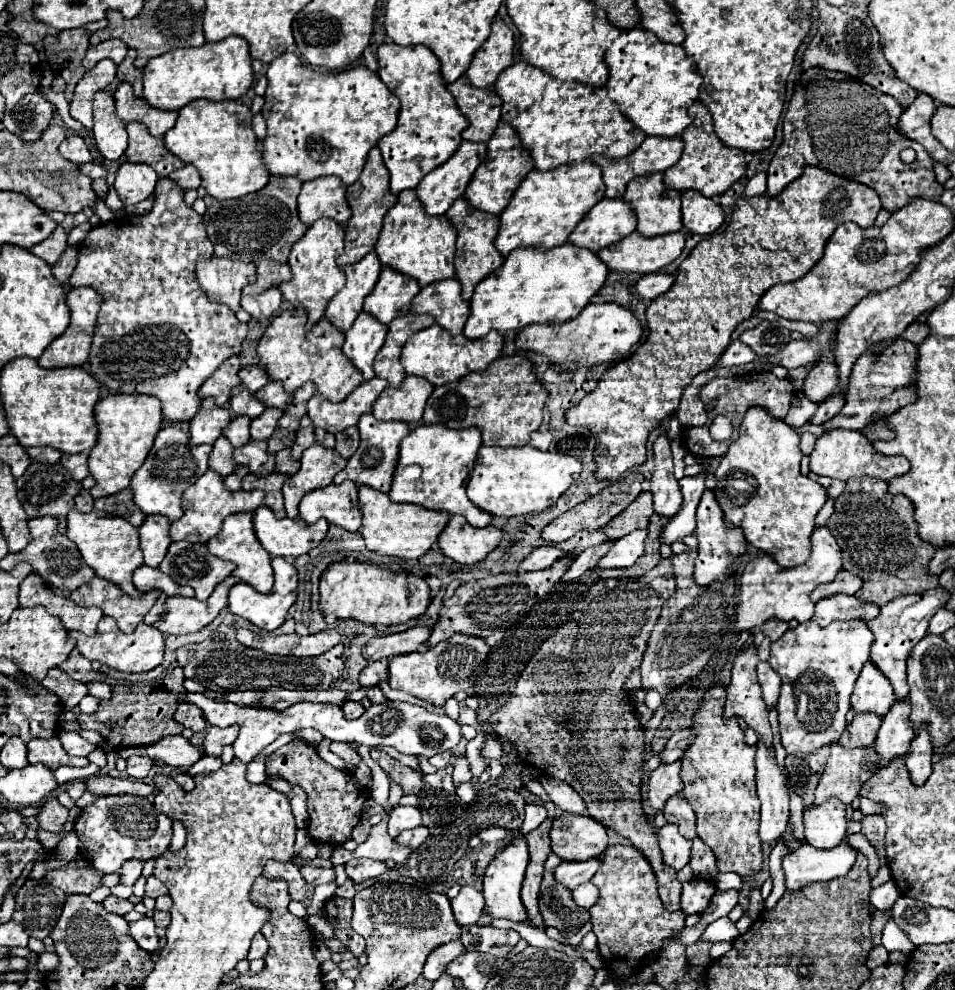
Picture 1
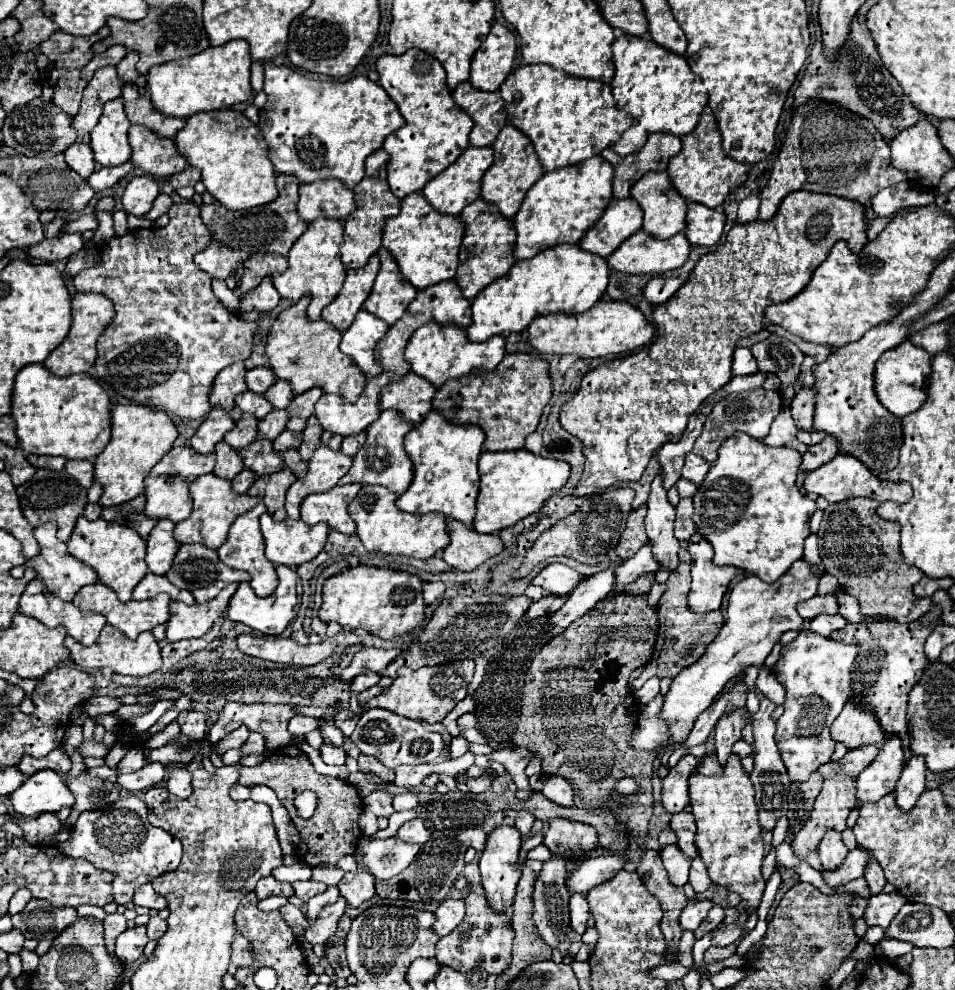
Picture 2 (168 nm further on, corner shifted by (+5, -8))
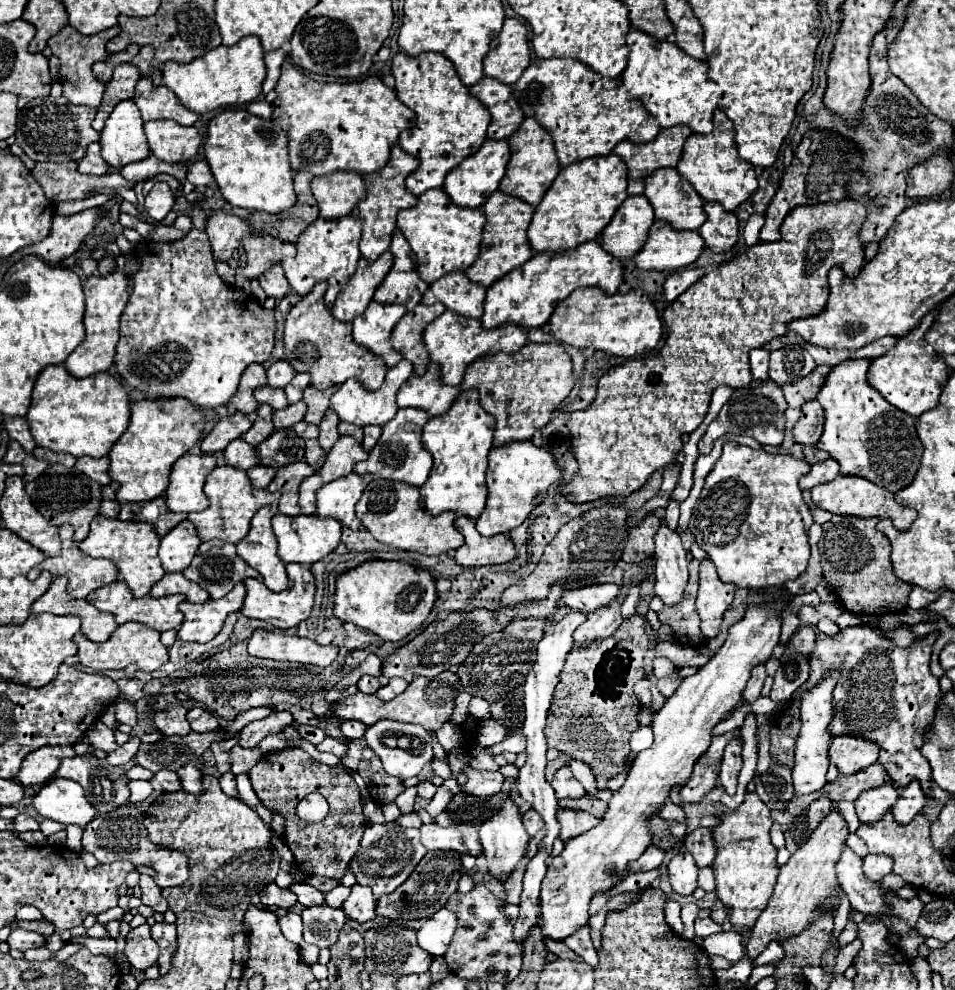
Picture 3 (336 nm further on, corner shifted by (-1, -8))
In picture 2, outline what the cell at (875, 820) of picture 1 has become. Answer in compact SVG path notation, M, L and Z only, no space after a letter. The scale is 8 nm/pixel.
M866 850L866 852L868 852L868 870L864 872L864 878L866 878L868 886L870 886L870 892L878 894L878 892L882 892L882 888L886 884L886 878L884 878L882 866L876 862L872 850Z

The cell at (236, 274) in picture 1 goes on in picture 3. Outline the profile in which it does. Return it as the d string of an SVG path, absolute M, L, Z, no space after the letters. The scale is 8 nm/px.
M216 210L206 220L206 234L216 258L228 262L236 248L240 248L244 234L250 232L250 224L230 212Z

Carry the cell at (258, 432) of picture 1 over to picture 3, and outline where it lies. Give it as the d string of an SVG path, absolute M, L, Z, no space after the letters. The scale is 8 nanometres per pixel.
M302 400L296 402L296 404L290 404L282 410L276 410L274 412L274 428L276 430L290 428L290 426L298 424L300 420L304 420L304 414L306 414L306 404Z

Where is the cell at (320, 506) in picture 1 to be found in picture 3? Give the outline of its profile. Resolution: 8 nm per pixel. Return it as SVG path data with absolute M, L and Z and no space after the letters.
M348 474L344 478L338 478L336 482L328 482L326 486L322 486L318 490L318 516L336 518L340 524L352 530L360 530L362 522L356 518L354 506L370 480L370 474Z

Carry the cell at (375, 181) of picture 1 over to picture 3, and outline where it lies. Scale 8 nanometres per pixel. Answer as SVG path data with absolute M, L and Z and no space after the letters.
M398 144L392 148L392 156L390 162L374 172L374 174L366 174L364 182L366 182L366 198L358 202L358 214L362 220L362 240L360 240L360 252L362 258L366 258L368 262L374 262L380 258L382 252L388 250L390 240L392 240L392 232L396 228L396 214L402 208L412 208L416 204L416 196L410 194L404 186L404 178L408 178L408 174L412 174L418 168L420 160L408 152L404 152Z

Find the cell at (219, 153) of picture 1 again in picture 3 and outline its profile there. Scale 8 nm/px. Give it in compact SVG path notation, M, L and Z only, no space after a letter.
M224 110L208 124L204 156L222 196L238 208L284 212L296 204L294 172L288 158L288 134L274 122L246 110Z

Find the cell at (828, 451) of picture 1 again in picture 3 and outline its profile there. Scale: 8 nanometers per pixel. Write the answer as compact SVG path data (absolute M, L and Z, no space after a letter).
M838 476L836 480L828 482L828 484L820 484L812 490L812 502L822 508L828 510L832 514L842 514L842 516L858 516L858 518L890 518L894 528L900 532L906 532L910 528L910 524L916 518L916 510L908 508L908 506L900 506L894 500L894 494L872 484L866 482L866 478L860 476Z

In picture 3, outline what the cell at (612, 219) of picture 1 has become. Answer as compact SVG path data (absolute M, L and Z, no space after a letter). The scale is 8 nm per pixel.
M628 196L622 202L622 206L616 210L610 224L604 228L600 242L602 242L604 250L608 250L612 256L616 256L620 260L632 258L632 256L636 256L640 246L644 246L644 242L648 238L648 230L652 224L654 224L654 208L650 206L650 202L644 196Z

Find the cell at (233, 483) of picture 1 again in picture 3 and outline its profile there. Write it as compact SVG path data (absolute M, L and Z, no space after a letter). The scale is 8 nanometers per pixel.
M262 464L248 470L248 476L250 476L250 480L252 480L252 484L254 484L256 488L266 488L266 486L274 480L274 474L276 474L274 468L262 466Z

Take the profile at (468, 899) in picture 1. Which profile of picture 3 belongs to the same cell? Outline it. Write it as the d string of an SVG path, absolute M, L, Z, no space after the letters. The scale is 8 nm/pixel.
M440 908L418 930L418 946L432 956L442 956L456 930L456 916L448 908Z

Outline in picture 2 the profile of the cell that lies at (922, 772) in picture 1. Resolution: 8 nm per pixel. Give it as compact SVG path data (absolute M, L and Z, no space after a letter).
M914 754L904 770L902 776L896 784L896 804L900 810L910 810L918 798L922 796L922 792L926 790L926 766L924 766L924 758L920 758L918 754Z

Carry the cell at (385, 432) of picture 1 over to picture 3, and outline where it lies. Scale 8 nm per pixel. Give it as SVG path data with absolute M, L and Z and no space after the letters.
M400 408L396 416L384 424L378 444L370 450L368 460L364 462L366 472L386 480L400 480L412 486L422 486L432 470L432 454L422 446L422 428L428 422L430 414L418 408Z

